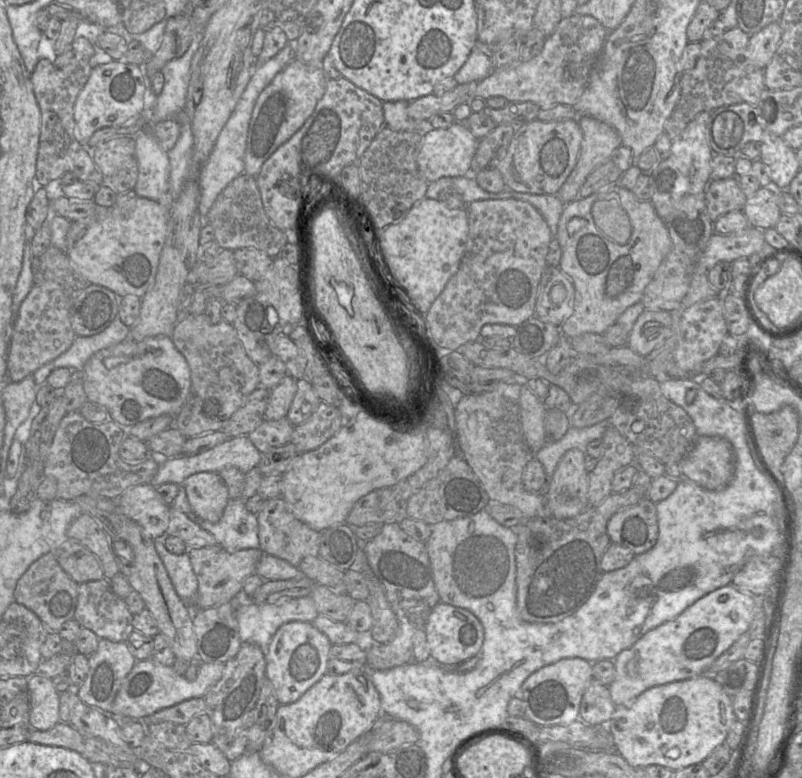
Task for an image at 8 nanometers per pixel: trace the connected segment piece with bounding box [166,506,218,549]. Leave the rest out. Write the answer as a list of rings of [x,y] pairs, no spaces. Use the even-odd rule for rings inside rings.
[[[170,506],[169,509],[169,523],[166,535],[181,539],[188,549],[218,545],[212,534],[173,506]]]

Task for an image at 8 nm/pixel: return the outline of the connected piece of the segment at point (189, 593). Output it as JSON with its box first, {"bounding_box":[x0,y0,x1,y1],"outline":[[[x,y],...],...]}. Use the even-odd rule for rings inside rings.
{"bounding_box":[154,540,198,610],"outline":[[[154,540],[155,549],[162,560],[168,576],[178,596],[185,601],[193,610],[193,605],[198,591],[198,580],[193,571],[188,553],[181,555],[170,553],[162,540]]]}

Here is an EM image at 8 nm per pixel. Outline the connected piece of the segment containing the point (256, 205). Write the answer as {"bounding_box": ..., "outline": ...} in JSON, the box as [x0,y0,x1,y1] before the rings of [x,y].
{"bounding_box":[204,174,288,257],"outline":[[[242,174],[235,178],[217,197],[204,223],[213,227],[215,240],[222,249],[256,248],[270,257],[279,257],[280,251],[288,243],[287,233],[277,228],[268,218],[261,199],[256,177]]]}

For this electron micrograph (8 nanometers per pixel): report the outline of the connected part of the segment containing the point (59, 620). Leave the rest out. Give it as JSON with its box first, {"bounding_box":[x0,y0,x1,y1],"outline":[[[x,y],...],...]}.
{"bounding_box":[15,552,79,632],"outline":[[[53,552],[47,553],[30,565],[18,580],[15,602],[34,612],[45,626],[56,632],[67,621],[74,619],[79,584],[59,565]]]}

